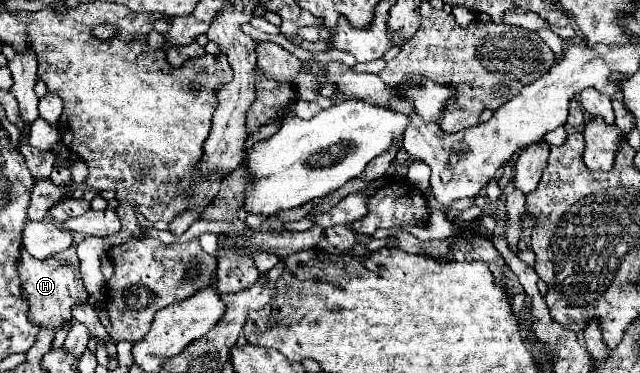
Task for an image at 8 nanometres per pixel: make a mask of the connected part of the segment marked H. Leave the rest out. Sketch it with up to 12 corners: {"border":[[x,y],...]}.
{"border":[[76,248],[18,272],[30,322],[60,330],[88,300]]}

